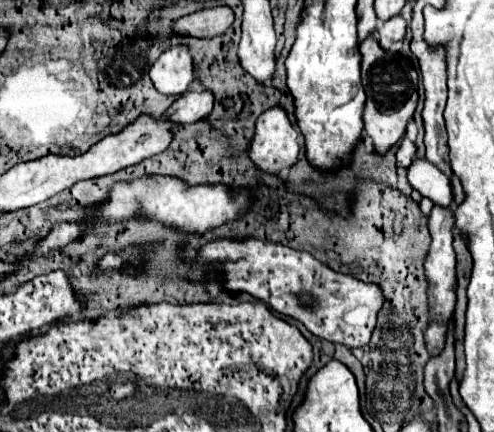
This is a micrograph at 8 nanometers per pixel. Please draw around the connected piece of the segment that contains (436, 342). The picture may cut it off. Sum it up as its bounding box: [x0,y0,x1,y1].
[424,207,456,355]

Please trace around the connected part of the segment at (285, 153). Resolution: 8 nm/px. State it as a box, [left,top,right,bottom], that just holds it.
[248,107,300,175]

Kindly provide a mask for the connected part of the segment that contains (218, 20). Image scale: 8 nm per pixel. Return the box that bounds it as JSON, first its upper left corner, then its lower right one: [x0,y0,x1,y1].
[172,7,234,39]

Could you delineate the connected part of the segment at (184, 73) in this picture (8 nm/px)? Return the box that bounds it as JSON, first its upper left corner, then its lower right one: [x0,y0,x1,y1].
[150,47,194,97]

